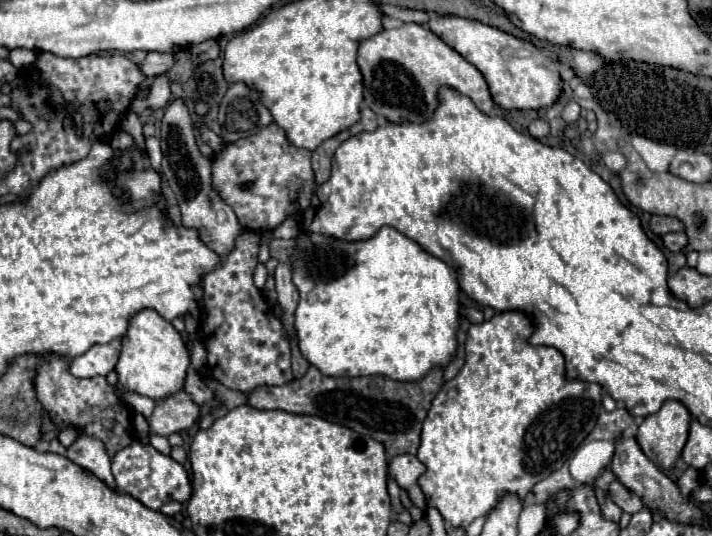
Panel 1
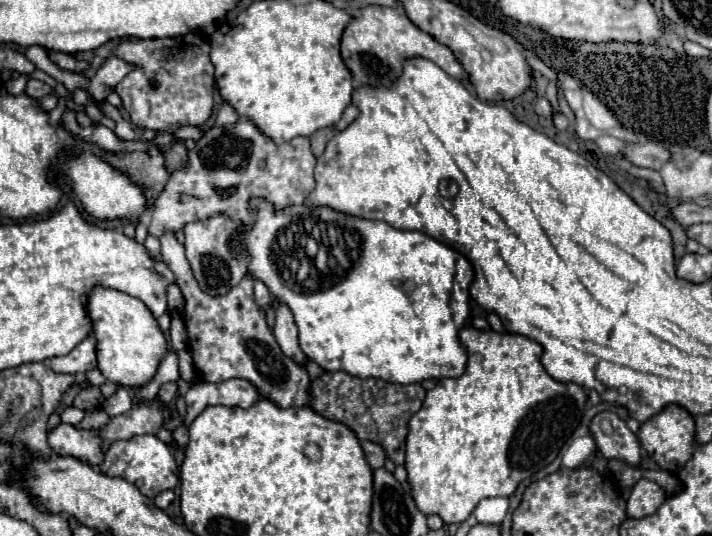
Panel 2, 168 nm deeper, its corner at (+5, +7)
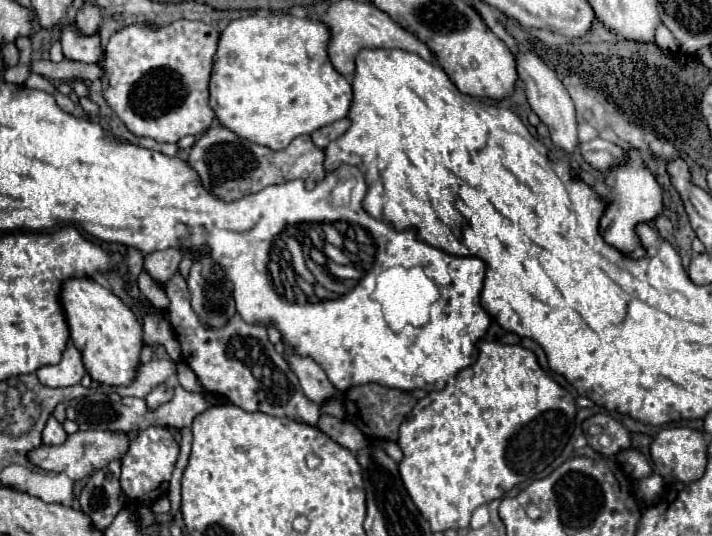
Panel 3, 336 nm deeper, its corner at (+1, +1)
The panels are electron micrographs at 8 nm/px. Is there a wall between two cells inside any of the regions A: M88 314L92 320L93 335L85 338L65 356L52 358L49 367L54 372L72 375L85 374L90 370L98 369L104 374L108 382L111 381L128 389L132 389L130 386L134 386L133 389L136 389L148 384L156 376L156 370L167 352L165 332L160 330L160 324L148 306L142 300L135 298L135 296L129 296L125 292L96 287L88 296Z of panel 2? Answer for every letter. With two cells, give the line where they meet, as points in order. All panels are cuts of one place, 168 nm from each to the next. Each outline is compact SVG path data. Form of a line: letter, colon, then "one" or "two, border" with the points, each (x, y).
A: two, border (93, 334), (97, 341), (97, 368)

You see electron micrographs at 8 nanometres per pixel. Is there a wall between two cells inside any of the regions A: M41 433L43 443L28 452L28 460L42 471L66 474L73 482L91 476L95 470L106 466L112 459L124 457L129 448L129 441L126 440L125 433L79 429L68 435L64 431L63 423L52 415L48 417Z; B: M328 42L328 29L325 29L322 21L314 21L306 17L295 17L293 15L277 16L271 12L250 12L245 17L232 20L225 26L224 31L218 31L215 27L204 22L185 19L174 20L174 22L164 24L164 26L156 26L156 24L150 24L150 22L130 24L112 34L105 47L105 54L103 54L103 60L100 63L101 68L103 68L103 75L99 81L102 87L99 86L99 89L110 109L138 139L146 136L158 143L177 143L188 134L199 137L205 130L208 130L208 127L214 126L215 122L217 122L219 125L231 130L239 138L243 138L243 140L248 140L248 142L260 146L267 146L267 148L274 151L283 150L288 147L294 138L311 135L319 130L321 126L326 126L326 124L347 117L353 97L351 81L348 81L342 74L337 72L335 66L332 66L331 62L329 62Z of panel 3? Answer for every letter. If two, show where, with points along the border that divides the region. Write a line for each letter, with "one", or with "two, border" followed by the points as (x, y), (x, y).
A: two, border (68, 435), (62, 443), (52, 445), (42, 443)
B: two, border (221, 31), (213, 54), (211, 72), (208, 79), (208, 104), (216, 121)

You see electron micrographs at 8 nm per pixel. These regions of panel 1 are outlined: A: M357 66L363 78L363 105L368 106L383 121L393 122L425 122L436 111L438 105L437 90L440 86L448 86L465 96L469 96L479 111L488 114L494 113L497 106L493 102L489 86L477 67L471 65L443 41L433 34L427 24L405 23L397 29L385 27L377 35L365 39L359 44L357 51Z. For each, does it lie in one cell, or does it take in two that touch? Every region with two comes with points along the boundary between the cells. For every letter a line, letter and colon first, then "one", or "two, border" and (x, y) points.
A: one

